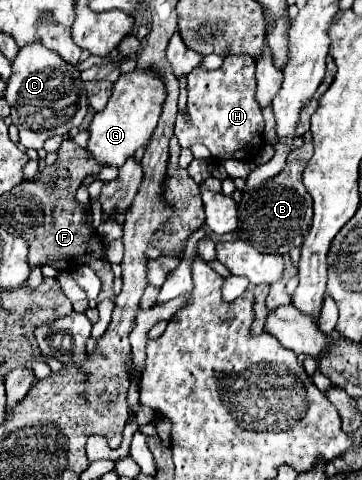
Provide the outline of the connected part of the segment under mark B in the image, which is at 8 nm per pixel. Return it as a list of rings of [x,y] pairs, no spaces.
[[[305,142],[301,148],[295,148],[287,156],[287,166],[273,178],[265,180],[239,202],[239,228],[237,234],[241,240],[247,240],[247,234],[253,234],[253,246],[259,250],[273,250],[279,254],[289,252],[293,246],[301,246],[303,236],[309,232],[313,216],[313,200],[303,186],[303,170],[313,156],[313,142]]]

